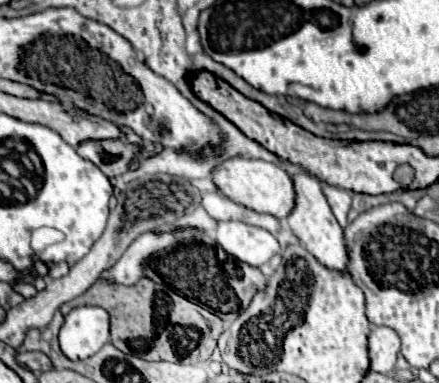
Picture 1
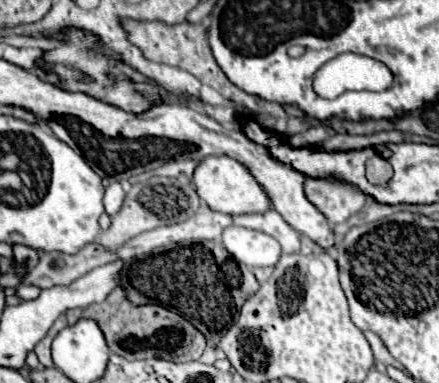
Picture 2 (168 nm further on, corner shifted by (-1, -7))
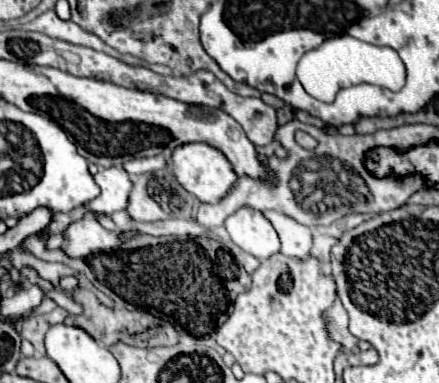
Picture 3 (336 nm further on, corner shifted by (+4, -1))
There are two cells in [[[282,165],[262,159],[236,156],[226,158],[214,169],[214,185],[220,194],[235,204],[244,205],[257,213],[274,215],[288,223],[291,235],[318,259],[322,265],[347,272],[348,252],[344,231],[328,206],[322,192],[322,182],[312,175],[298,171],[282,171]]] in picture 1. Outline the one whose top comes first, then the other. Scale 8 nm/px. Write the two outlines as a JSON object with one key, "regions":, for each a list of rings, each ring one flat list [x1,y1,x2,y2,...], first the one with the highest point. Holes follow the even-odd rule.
{"regions":[[[236,156,226,158,214,169,214,185,220,194,235,204,244,205,257,213,274,215,282,222,294,207,295,193,290,171,282,171,282,165,270,163,262,159]],[[298,171,290,172,290,178,294,186,295,201,294,207,286,218,285,225,291,235,297,237,299,243,318,259,322,265,342,272,347,272,348,252,344,240,344,231,338,224,338,220,328,206,326,196,322,192,322,182,312,175,299,173]]]}

